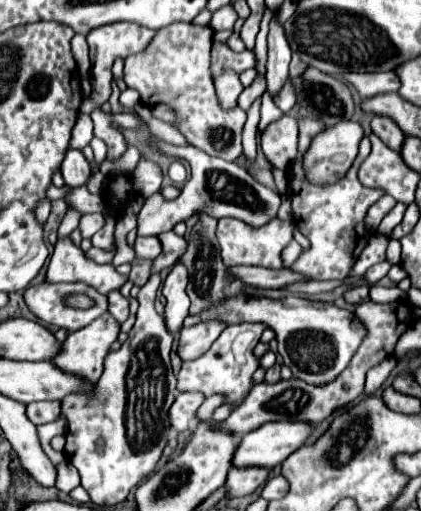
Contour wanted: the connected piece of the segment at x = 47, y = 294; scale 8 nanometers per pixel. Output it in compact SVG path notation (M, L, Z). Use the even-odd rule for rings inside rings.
M39 283L35 287L29 287L23 293L23 299L29 307L29 311L43 323L47 325L55 325L55 327L63 327L67 329L67 333L73 333L85 325L89 325L91 321L95 321L97 317L101 317L107 311L107 297L97 293L93 287L85 285L85 283ZM69 293L85 293L91 299L95 299L95 307L79 311L79 309L71 309L63 303L65 295Z

